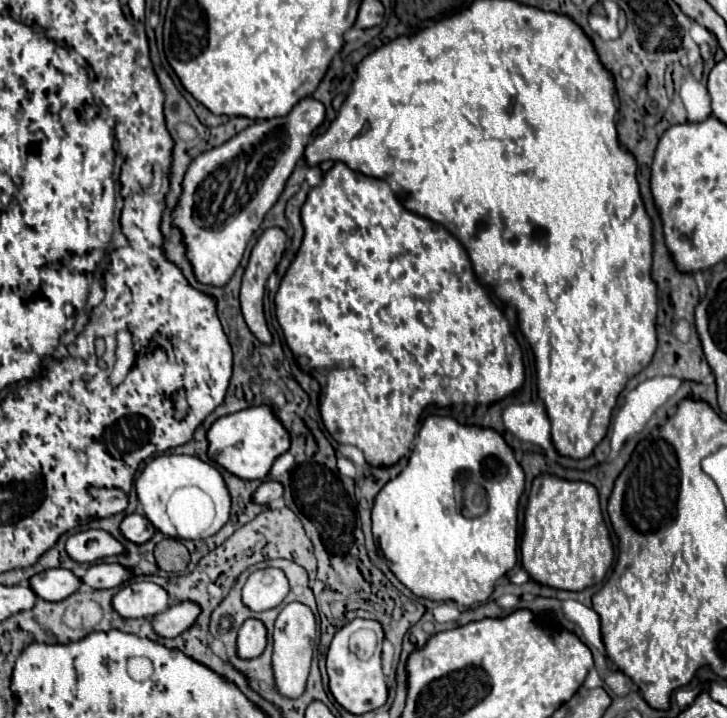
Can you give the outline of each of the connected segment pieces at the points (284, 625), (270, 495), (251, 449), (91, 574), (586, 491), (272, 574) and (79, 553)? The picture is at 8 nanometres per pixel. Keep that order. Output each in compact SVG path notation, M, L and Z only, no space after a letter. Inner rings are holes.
M291 602L279 612L275 620L275 630L273 630L273 672L275 672L277 690L283 696L297 698L305 690L305 682L311 668L315 636L317 636L317 620L307 604Z
M267 480L267 482L263 482L263 484L257 488L257 492L253 494L253 500L259 502L259 504L271 504L273 500L277 500L277 498L281 498L281 496L283 496L281 482L277 482L277 480Z
M251 406L247 410L219 418L207 432L209 440L209 458L221 464L227 472L243 480L263 480L273 462L289 450L291 436L287 428L279 422L271 406Z
M95 564L87 570L87 574L81 578L91 588L103 590L103 588L117 588L127 582L131 570L121 564Z
M547 472L537 476L531 486L523 526L523 568L539 584L561 590L583 590L605 578L613 562L613 542L593 484L557 478Z
M279 568L255 570L243 586L243 604L253 612L263 612L275 608L289 594L289 580Z
M85 530L69 536L65 550L77 562L95 562L99 558L117 556L125 548L105 530Z

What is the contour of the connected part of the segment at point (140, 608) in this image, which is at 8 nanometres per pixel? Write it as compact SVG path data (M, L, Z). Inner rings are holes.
M129 582L121 586L121 590L113 598L113 608L123 616L123 618L153 618L169 608L169 594L153 582Z

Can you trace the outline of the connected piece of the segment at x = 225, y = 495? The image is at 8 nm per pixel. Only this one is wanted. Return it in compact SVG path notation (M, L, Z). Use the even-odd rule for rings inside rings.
M165 454L165 456L157 456L153 458L153 462L149 462L145 466L145 470L141 472L141 476L137 478L135 482L135 490L137 490L137 496L139 496L139 502L143 504L143 510L145 510L145 516L151 520L151 524L163 532L165 536L169 538L179 538L179 532L177 528L171 524L169 516L167 516L167 502L171 498L171 494L177 490L177 488L183 488L183 486L197 486L201 488L203 492L207 492L215 504L215 518L211 522L211 526L207 530L201 532L199 538L209 538L213 534L217 534L225 522L229 520L229 508L231 508L231 500L229 500L229 490L225 488L225 480L223 476L219 474L219 470L203 460L199 460L197 456L185 456L185 454Z

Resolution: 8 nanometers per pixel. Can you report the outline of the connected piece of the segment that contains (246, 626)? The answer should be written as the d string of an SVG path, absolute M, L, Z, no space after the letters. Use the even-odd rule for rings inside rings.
M247 618L239 630L237 654L241 658L255 658L267 646L267 628L257 618Z

